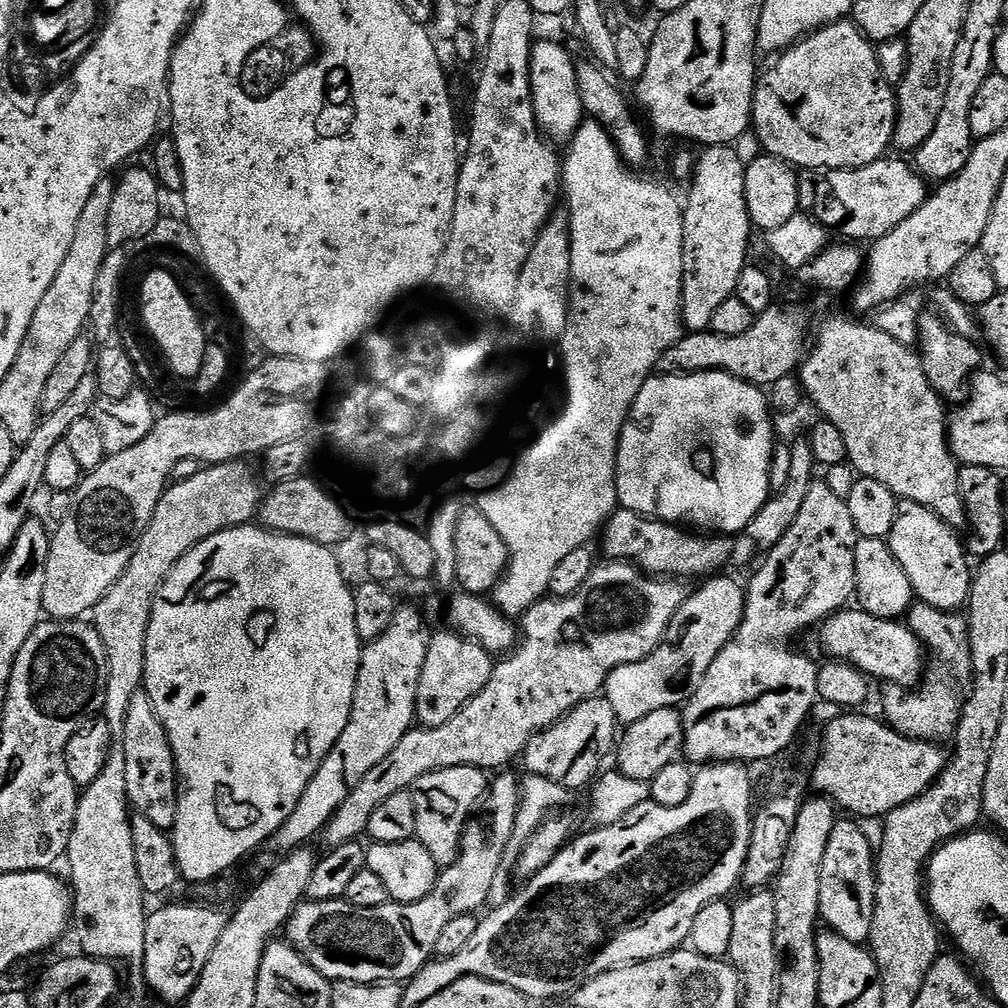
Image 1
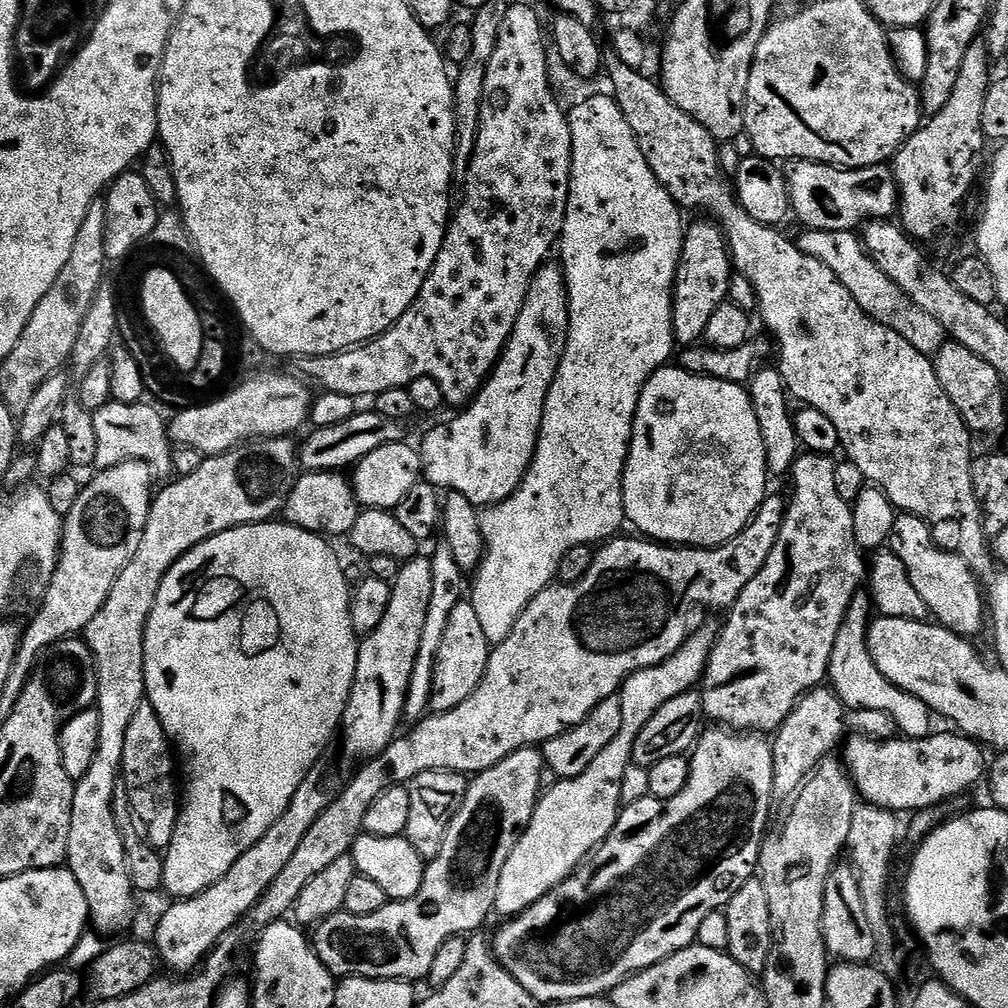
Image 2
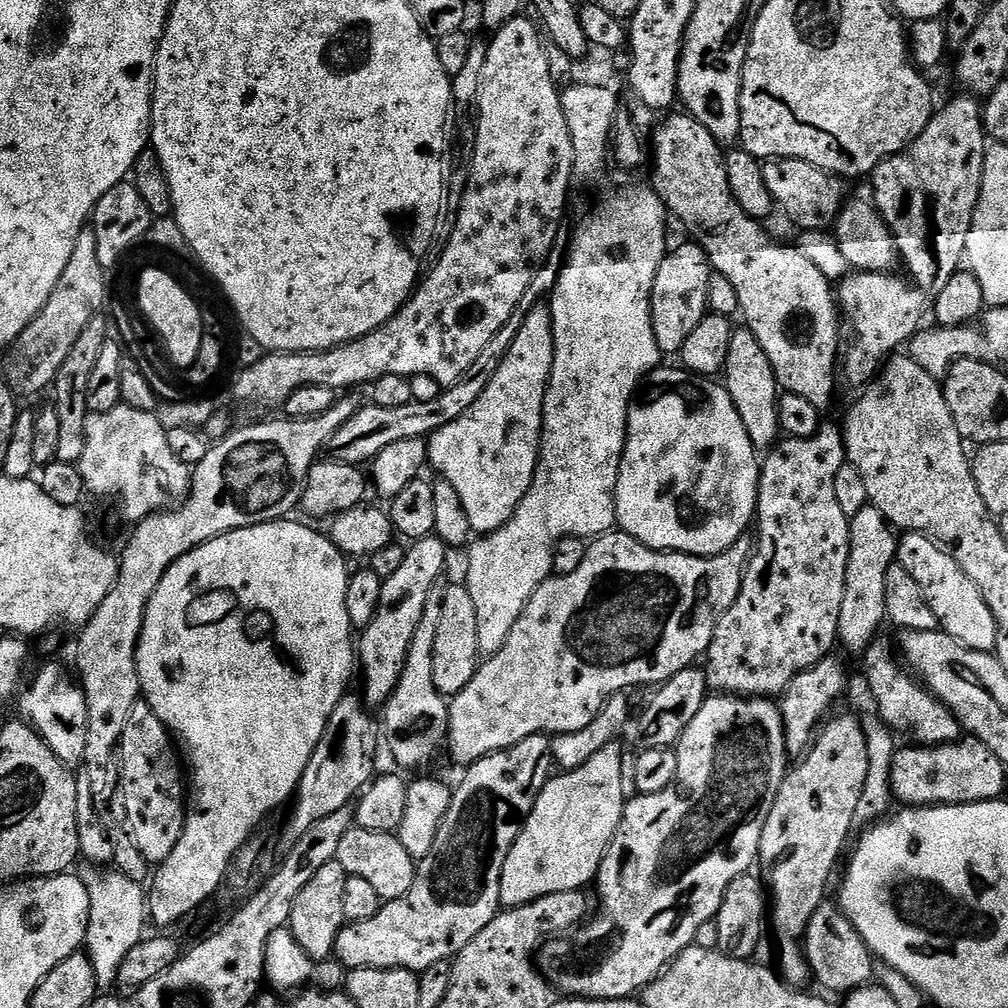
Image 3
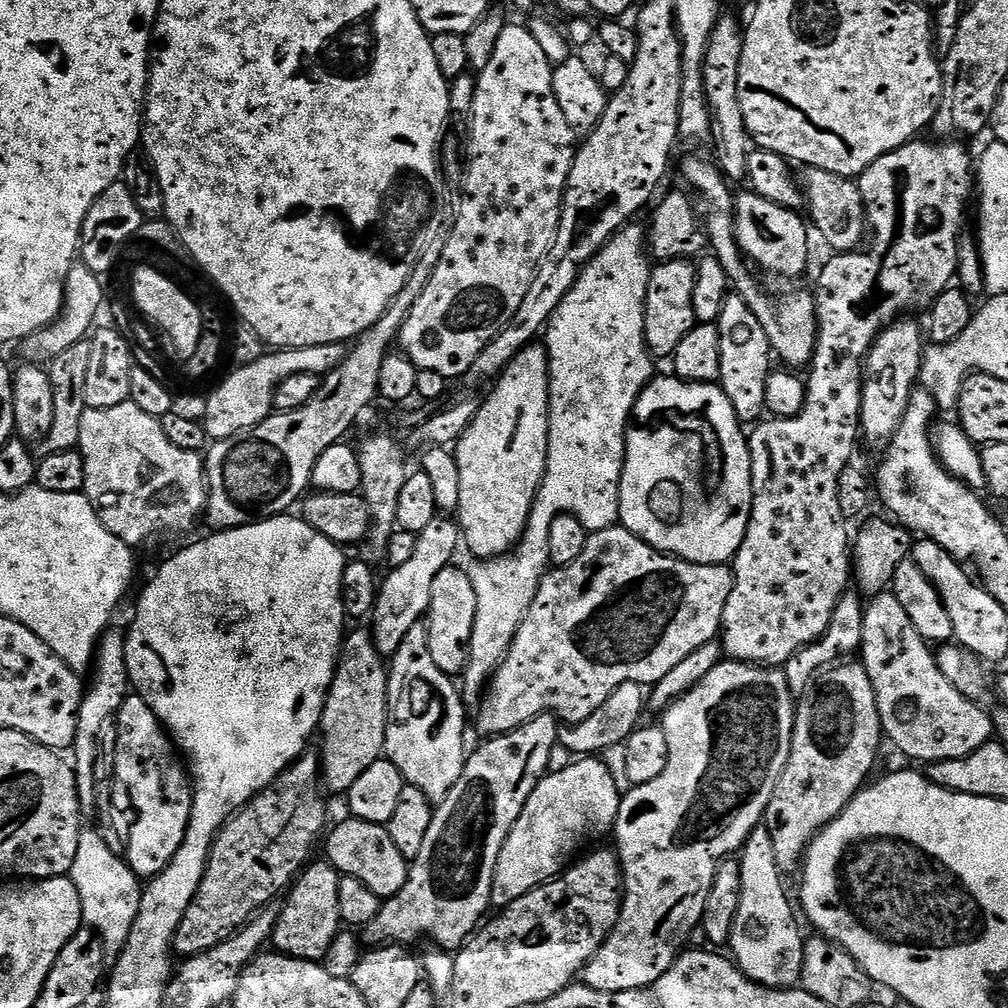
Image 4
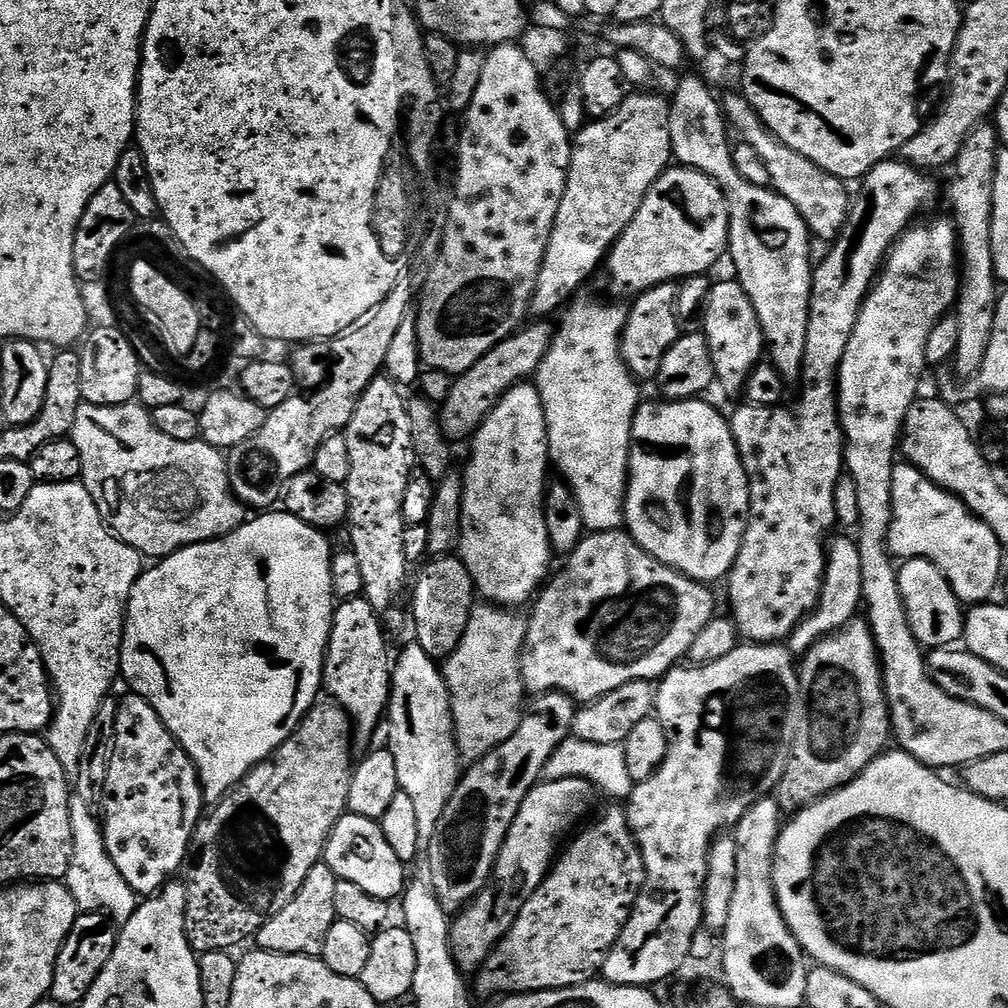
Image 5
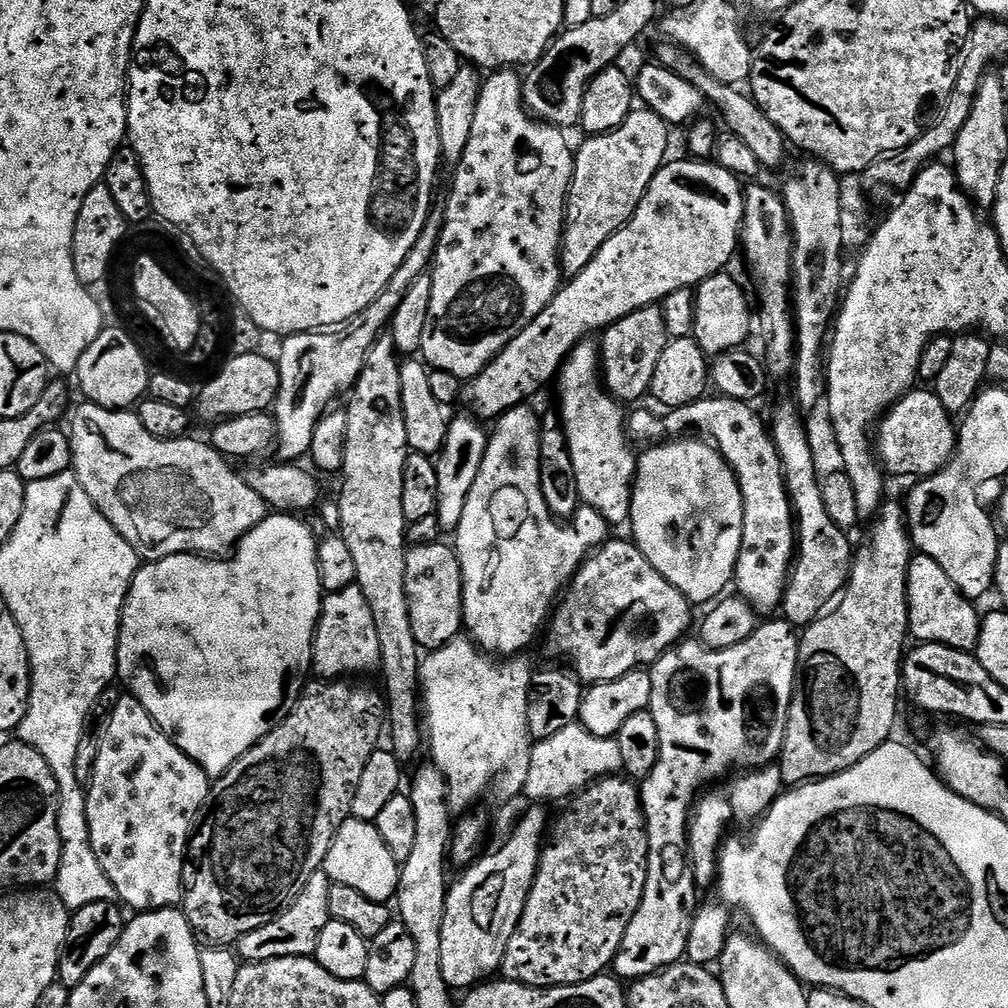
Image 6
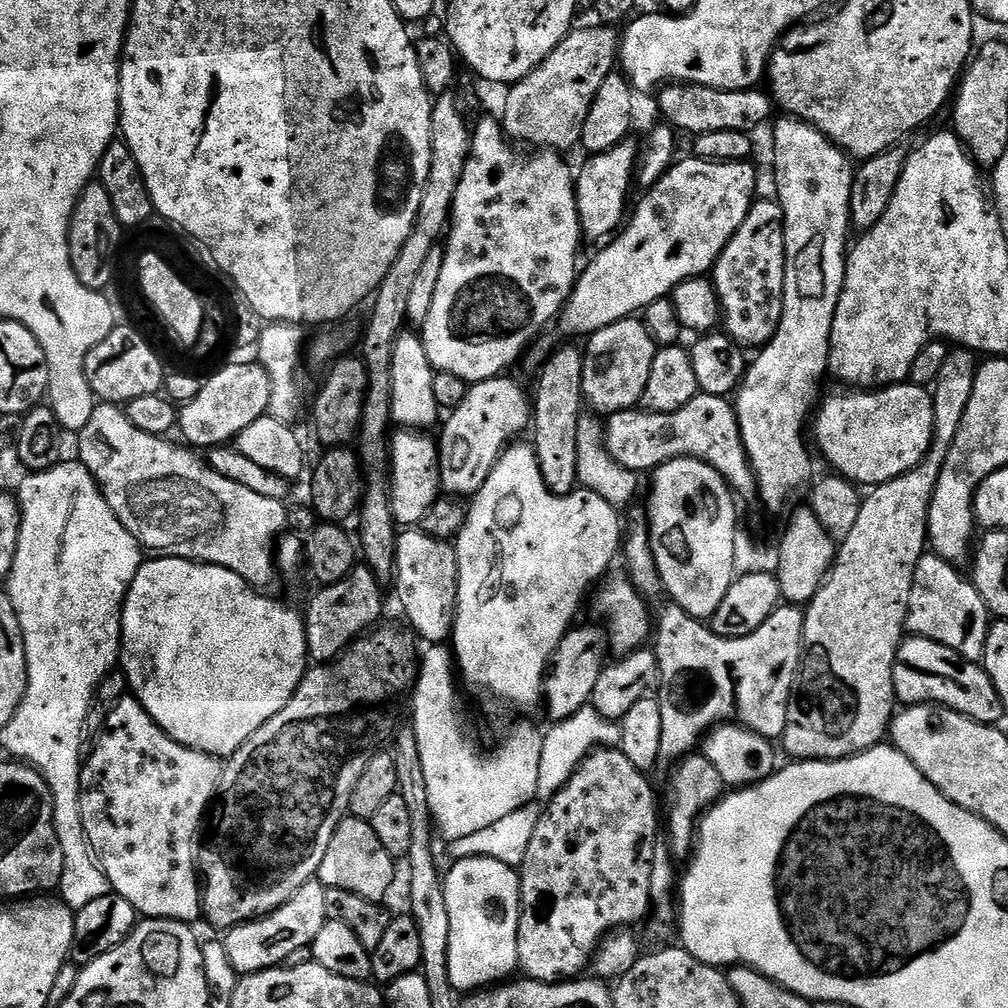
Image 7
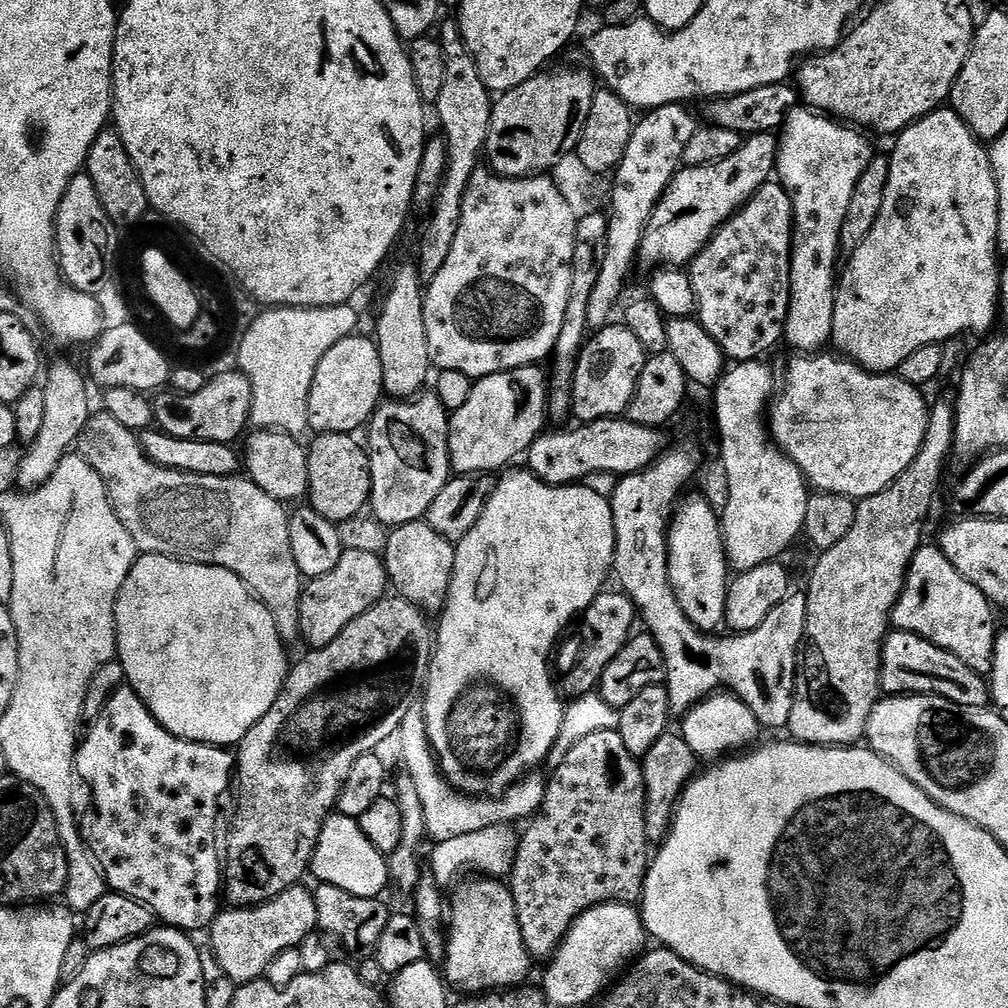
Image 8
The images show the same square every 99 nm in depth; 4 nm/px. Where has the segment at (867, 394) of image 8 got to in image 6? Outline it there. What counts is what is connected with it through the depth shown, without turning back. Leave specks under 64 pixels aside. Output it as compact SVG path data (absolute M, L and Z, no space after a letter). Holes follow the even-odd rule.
M909 390L897 404L892 405L884 413L878 427L874 432L874 447L876 455L885 471L896 476L912 476L911 478L923 478L932 476L935 472L948 465L949 460L956 452L957 425L953 417L944 409L942 402L937 398L935 391L916 392Z

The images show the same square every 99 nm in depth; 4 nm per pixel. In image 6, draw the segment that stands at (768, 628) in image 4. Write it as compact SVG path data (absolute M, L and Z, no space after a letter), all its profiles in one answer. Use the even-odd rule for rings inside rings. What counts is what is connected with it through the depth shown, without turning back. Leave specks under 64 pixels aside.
M708 394L693 404L665 411L664 417L648 408L629 411L626 431L633 441L641 440L641 445L651 446L691 433L688 432L691 428L697 428L701 432L697 433L711 441L720 457L731 466L742 490L744 503L742 546L736 563L734 588L758 614L764 614L775 608L777 611L783 605L784 587L788 585L788 573L792 571L796 554L796 522L792 499L784 485L784 467L779 460L772 433L766 430L765 421L763 424L760 420L752 420L752 408L751 403L743 400Z

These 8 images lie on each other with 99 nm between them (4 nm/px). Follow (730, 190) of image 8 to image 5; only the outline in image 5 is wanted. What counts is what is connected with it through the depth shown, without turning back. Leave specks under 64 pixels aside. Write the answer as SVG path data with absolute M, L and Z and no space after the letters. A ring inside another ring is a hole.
M672 166L669 167L668 171L664 172L661 174L660 177L657 178L657 180L654 182L654 186L650 186L650 190L646 194L646 198L642 202L642 206L638 210L638 214L634 214L634 218L630 222L630 226L626 226L626 230L624 233L617 238L616 243L612 245L612 251L608 253L606 257L606 269L608 268L608 272L610 275L612 275L612 280L614 283L617 284L618 287L620 288L625 288L626 291L632 292L631 294L639 294L642 292L645 292L646 290L650 290L654 286L658 286L659 284L670 284L673 282L679 282L681 280L685 280L687 276L702 276L708 273L711 273L711 268L715 266L716 263L719 262L720 259L725 259L726 253L728 250L728 203L726 202L726 198L722 194L722 190L720 187L715 184L709 176L706 174L702 174L701 172L696 172L692 168L682 168L679 166ZM532 322L521 327L519 331L494 346L470 370L459 373L453 379L452 389L446 402L439 405L438 415L440 425L449 441L467 441L476 429L484 423L484 419L494 410L498 401L507 394L515 384L525 383L529 378L535 377L540 369L542 358L546 358L548 349L552 346L554 335L553 325L548 322ZM529 327L529 328L528 328ZM468 436L468 437L467 437Z

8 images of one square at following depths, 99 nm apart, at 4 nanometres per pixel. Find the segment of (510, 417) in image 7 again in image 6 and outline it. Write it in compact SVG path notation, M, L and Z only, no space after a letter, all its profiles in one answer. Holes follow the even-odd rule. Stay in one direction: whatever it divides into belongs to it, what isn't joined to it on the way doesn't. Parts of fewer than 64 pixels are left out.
M471 415L460 416L448 425L446 442L435 457L438 474L438 506L436 517L445 533L455 533L462 522L462 510L466 510L466 498L470 498L470 490L474 486L474 478L478 478L478 470L482 470L482 458L486 454L489 433L479 419Z

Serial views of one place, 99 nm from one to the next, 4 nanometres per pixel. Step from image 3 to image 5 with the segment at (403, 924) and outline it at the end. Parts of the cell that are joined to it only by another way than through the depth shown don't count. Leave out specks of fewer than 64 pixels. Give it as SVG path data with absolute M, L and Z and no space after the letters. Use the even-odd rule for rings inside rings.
M546 692L539 700L540 709L529 716L527 713L506 742L481 756L469 767L472 768L469 772L467 769L461 775L454 798L450 798L450 806L446 806L434 838L426 846L427 875L440 904L449 914L467 908L492 879L500 848L526 794L541 783L552 751L569 739L578 707L576 701L565 692Z

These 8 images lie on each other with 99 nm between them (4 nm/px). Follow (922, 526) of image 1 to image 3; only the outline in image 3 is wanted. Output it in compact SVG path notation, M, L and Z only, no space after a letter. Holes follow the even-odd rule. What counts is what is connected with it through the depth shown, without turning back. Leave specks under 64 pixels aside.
M904 532L896 546L896 559L918 582L930 610L940 619L940 628L958 642L979 652L992 652L996 646L996 623L990 606L982 598L978 586L960 568L951 551L945 550L924 532Z

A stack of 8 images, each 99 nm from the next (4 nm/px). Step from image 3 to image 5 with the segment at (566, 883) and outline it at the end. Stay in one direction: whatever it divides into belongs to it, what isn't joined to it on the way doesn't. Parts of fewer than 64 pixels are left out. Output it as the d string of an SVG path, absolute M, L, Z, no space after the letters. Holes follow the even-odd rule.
M580 776L544 780L528 791L500 848L492 879L476 895L476 899L451 921L452 956L461 969L479 969L497 942L508 933L510 926L514 926L522 906L526 906L534 890L542 886L552 871L562 848L560 839L587 814L592 796L594 789L591 782Z

